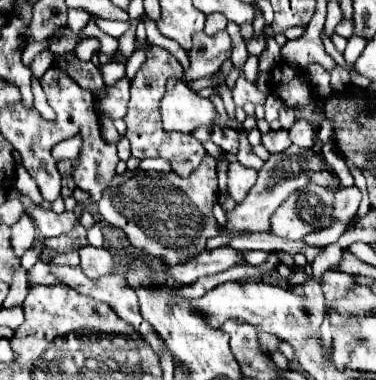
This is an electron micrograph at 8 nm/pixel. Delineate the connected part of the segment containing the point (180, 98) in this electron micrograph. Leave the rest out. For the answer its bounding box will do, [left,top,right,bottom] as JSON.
[160,79,214,133]

